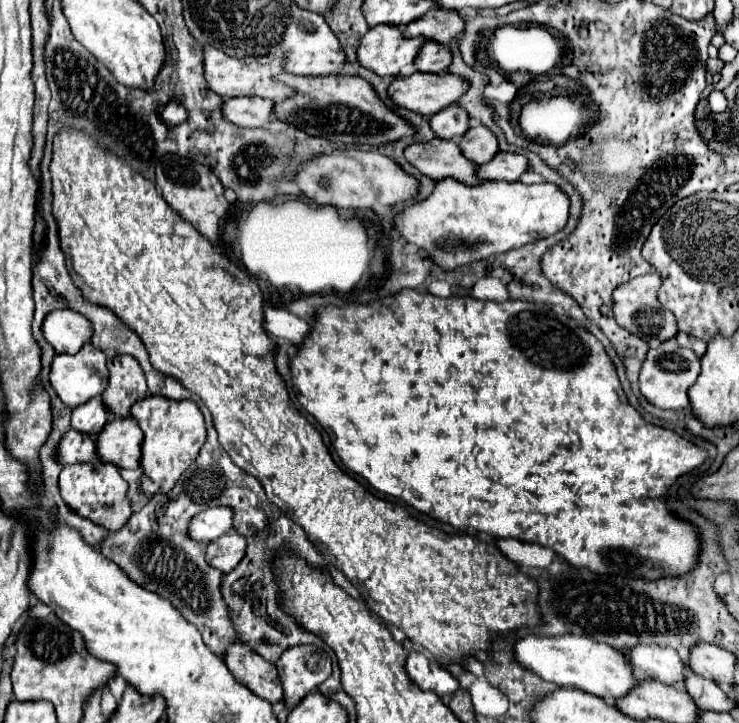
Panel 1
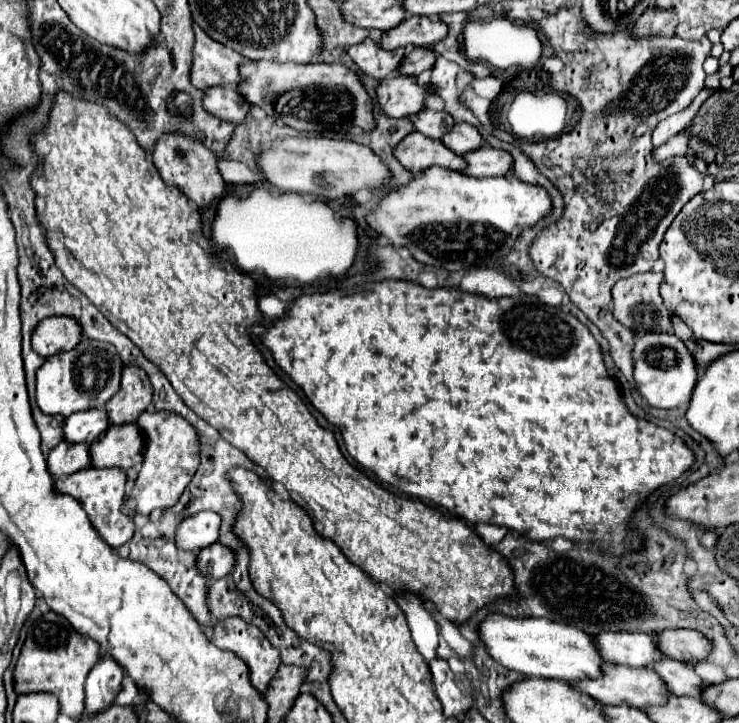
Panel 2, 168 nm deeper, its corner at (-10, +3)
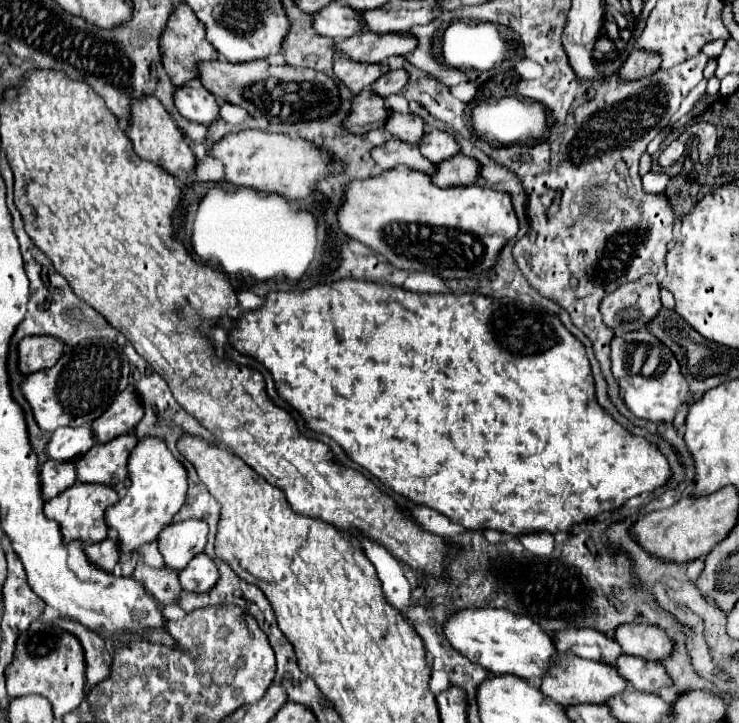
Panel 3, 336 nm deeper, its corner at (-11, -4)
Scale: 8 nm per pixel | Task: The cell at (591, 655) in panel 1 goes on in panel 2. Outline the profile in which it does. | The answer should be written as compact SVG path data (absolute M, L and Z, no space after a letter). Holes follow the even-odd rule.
M494 613L482 621L480 637L486 643L488 653L500 665L524 677L562 679L568 683L578 683L584 679L602 677L602 665L606 663L598 653L598 645L594 645L594 639L566 623L546 619L512 619Z

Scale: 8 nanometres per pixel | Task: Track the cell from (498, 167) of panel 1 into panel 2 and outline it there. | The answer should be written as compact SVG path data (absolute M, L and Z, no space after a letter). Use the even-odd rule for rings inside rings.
M490 145L466 153L464 159L468 163L464 173L470 177L506 177L514 165L514 157L508 151Z

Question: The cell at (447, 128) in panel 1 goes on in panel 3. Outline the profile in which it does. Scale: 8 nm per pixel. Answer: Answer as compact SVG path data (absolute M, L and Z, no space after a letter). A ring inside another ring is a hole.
M391 114L383 128L395 138L411 144L417 144L425 134L425 122L417 114Z

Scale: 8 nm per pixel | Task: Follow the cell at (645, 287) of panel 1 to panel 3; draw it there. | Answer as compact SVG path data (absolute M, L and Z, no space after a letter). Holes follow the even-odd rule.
M655 274L623 284L601 302L599 310L603 314L603 322L613 330L645 328L647 322L651 322L661 310L659 282Z

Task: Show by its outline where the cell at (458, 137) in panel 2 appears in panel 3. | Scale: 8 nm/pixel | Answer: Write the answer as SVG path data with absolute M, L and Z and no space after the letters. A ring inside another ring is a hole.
M431 130L421 138L419 152L423 152L423 156L431 160L433 164L439 164L441 160L447 160L449 156L455 156L459 152L459 146L451 134Z

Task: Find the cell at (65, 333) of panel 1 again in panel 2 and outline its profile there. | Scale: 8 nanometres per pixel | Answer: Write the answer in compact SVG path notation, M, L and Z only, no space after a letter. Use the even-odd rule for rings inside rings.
M58 315L40 321L40 325L32 333L32 347L42 357L50 357L74 349L80 339L82 331L78 329L78 321L70 321L70 317Z

